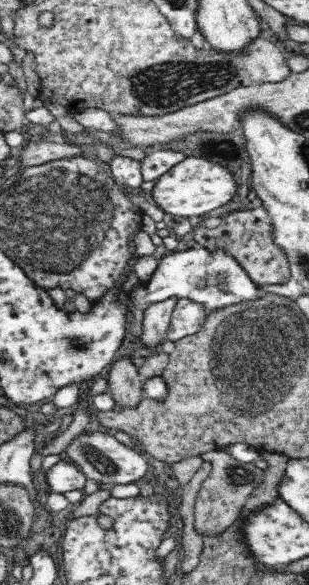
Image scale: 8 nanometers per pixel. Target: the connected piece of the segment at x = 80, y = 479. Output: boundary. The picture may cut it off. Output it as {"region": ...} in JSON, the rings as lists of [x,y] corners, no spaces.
{"region":[[[63,459],[51,467],[46,475],[45,484],[49,491],[64,494],[73,489],[83,489],[87,483],[86,476],[75,463]]]}

